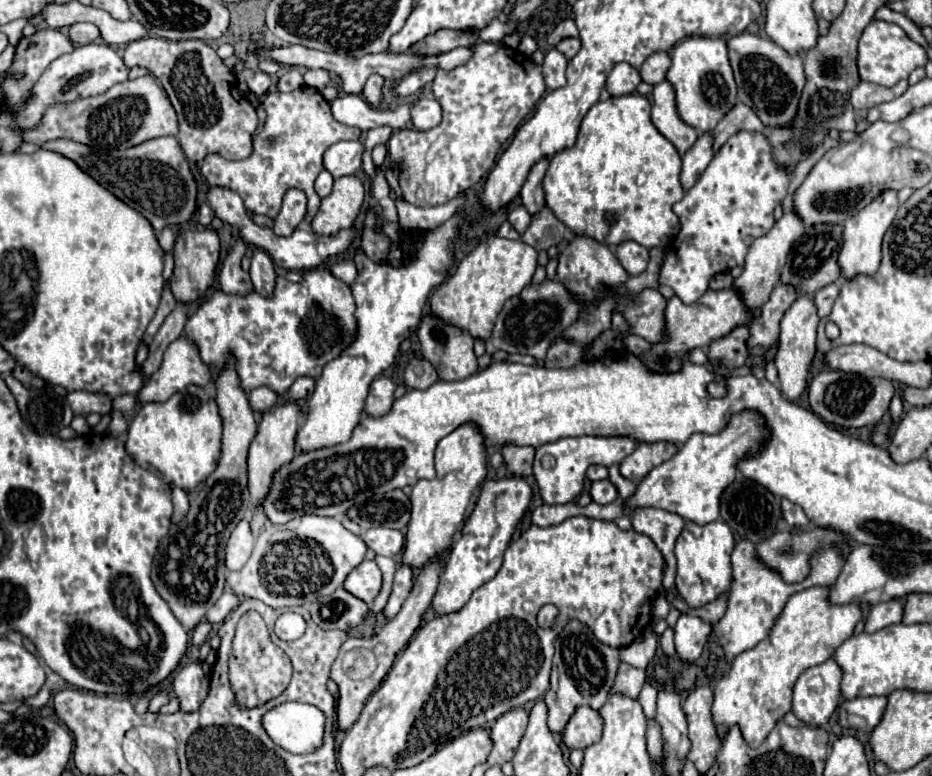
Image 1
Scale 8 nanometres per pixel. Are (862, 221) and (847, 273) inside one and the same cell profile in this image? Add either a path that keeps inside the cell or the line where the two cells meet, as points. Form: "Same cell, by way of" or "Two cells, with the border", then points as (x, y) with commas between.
Same cell, by way of (855, 247)

